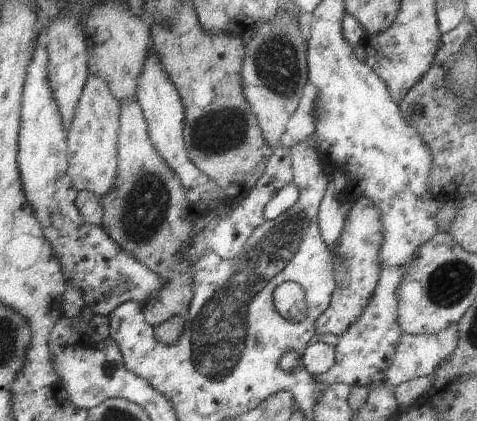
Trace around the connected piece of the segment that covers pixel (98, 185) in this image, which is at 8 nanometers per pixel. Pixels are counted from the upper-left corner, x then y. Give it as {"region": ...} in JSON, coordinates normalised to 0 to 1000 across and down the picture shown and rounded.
{"region":[[[189,178],[145,302],[143,411],[164,458],[184,454],[216,470],[241,444],[243,423],[249,418],[254,252],[254,240],[235,221],[231,204],[214,185],[193,185]]]}

